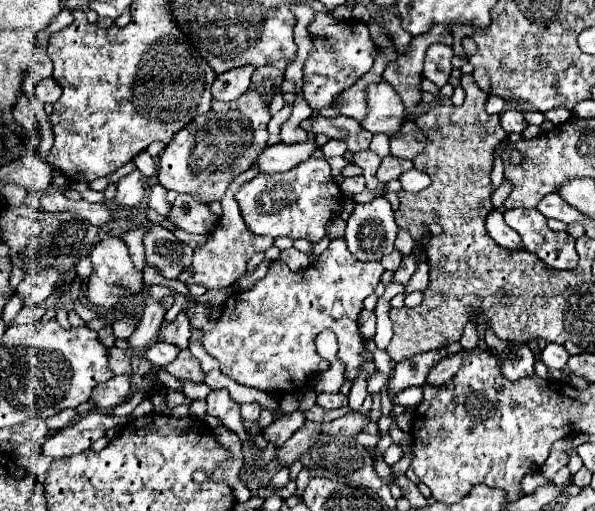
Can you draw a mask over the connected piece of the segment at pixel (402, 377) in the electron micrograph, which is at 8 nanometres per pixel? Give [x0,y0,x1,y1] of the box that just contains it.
[387,348,451,394]

